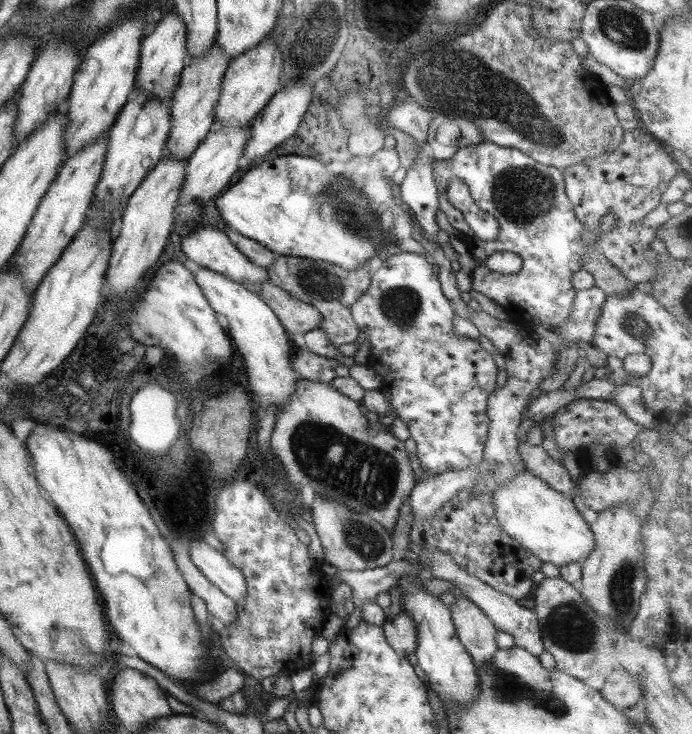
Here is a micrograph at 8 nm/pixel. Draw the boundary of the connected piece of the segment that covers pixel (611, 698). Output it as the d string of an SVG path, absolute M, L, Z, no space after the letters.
M617 668L605 678L601 697L617 710L624 711L641 698L641 687L629 672Z

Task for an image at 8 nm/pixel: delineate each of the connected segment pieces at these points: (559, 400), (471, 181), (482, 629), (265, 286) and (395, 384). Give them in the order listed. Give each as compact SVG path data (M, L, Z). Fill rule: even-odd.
M577 386L570 390L557 389L551 392L541 392L529 402L525 413L526 419L532 419L534 423L541 424L543 417L553 415L555 410L571 404L575 400L575 390Z
M487 140L475 146L458 148L451 158L432 162L432 176L436 183L438 194L438 209L445 214L447 222L461 234L466 248L474 260L474 267L470 271L470 288L493 299L501 306L510 319L517 322L531 322L547 331L558 332L561 322L566 320L571 310L571 302L575 290L571 287L571 276L575 270L581 269L583 256L591 252L597 242L597 235L585 229L573 215L571 203L565 195L565 186L561 171L551 166L535 162L520 150L510 149L493 144ZM450 178L459 178L466 186L474 204L483 212L491 214L497 221L498 232L495 239L480 240L473 235L467 226L466 219L456 211L447 201L445 192ZM493 252L512 252L521 258L522 266L516 273L501 274L490 271L483 265L483 260Z
M456 597L449 610L457 638L471 656L474 667L485 667L498 648L495 644L497 630L491 620L464 598Z
M263 280L256 286L259 296L269 305L273 314L277 315L279 322L287 333L305 333L312 329L318 329L321 315L317 309L305 304L289 293L273 286L269 280Z
M398 252L392 258L385 258L381 266L370 277L370 283L357 298L350 308L350 314L356 324L356 328L363 332L365 340L369 342L371 356L371 368L377 373L382 382L382 391L385 392L388 401L395 410L396 417L402 420L407 426L411 440L415 442L416 458L419 460L422 472L441 473L449 470L463 470L467 466L477 466L483 458L483 447L487 440L487 413L485 413L485 406L487 406L487 396L489 392L495 388L495 379L498 378L497 366L493 363L493 358L487 353L478 341L461 336L457 336L454 332L453 313L450 301L443 296L439 279L433 274L433 266L425 260L425 256L419 253Z

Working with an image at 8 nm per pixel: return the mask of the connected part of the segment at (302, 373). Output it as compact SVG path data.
M294 347L291 354L291 369L300 378L315 382L333 380L336 359L326 359L309 352L305 347Z

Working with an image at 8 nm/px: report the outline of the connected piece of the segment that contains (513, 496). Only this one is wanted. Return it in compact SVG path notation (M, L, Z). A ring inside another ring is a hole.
M519 472L497 490L489 492L499 527L539 561L556 567L578 562L595 547L590 525L585 522L569 496L549 488L531 472Z

